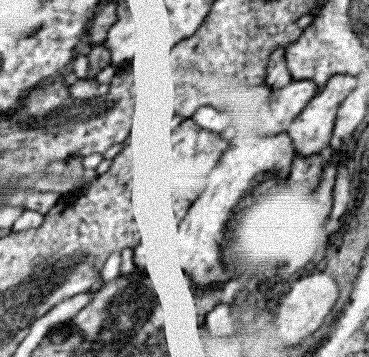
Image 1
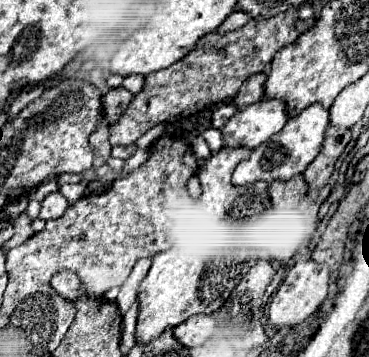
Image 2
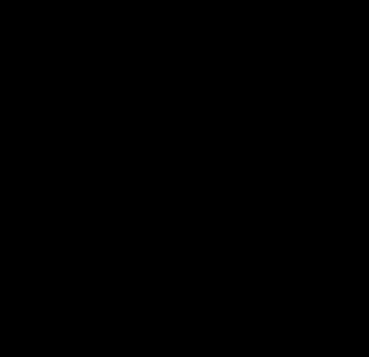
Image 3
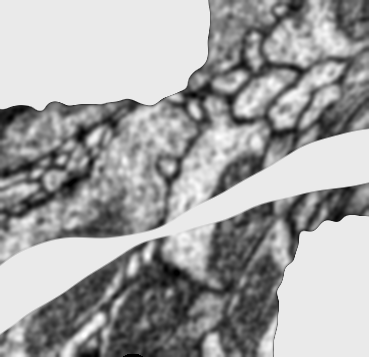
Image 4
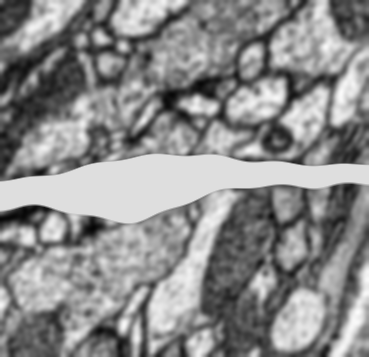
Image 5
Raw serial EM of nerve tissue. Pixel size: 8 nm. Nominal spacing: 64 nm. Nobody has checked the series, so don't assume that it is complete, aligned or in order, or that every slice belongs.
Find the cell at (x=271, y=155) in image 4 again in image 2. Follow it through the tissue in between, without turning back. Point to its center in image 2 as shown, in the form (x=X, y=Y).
(x=285, y=196)

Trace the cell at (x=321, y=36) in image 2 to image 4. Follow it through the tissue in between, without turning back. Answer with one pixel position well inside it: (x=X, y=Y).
(x=342, y=21)

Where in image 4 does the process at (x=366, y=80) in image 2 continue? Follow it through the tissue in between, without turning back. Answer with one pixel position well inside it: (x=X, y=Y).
(x=327, y=97)

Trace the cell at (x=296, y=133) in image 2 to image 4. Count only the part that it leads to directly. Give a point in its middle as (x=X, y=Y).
(x=284, y=113)

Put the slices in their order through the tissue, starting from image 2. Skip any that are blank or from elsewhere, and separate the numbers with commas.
2, 5, 1, 4

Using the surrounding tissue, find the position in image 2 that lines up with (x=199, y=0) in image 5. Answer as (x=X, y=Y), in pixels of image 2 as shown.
(x=203, y=27)

